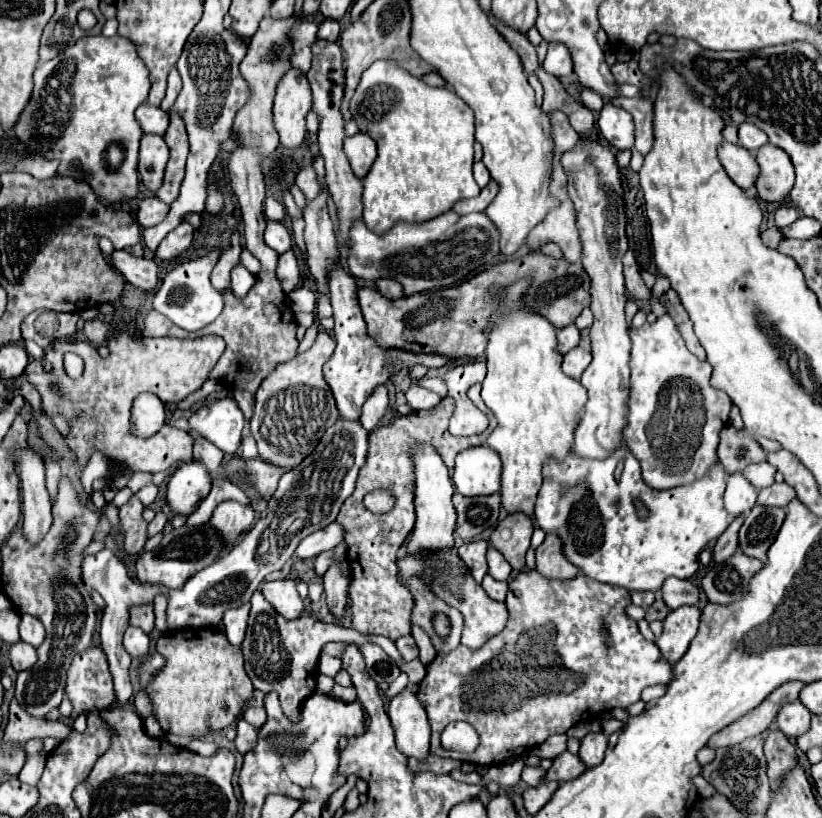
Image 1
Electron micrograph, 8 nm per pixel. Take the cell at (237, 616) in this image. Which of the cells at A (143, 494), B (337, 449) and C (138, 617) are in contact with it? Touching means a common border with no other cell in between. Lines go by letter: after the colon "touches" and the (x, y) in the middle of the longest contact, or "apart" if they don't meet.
A: apart
B: touches (234, 608)
C: apart

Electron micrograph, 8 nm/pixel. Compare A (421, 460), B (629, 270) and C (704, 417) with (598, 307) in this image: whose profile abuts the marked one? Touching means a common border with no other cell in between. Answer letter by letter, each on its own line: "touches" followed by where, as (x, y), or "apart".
A: apart
B: touches (623, 273)
C: touches (629, 382)

